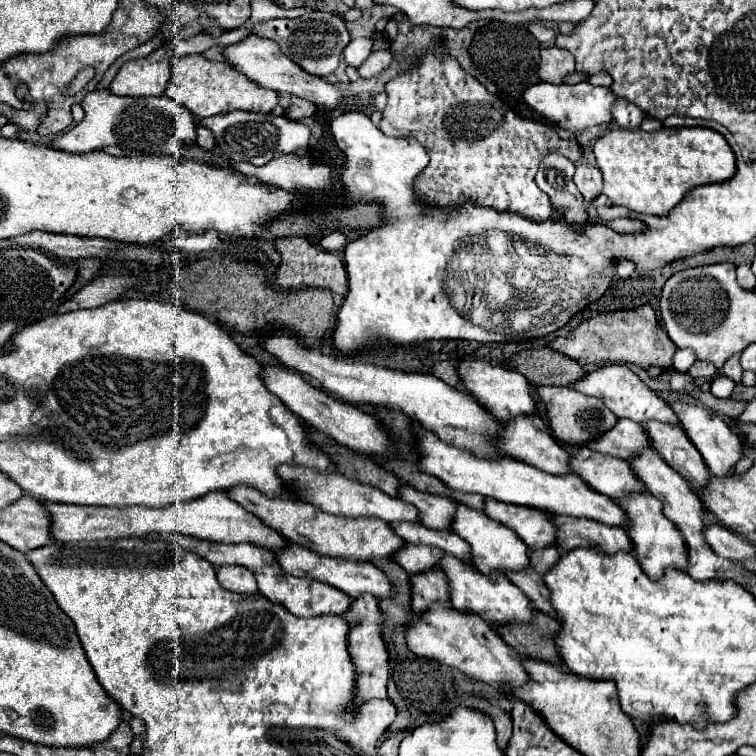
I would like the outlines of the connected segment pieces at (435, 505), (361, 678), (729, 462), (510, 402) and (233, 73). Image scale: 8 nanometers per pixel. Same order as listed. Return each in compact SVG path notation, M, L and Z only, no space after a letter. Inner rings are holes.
M401 485L397 497L411 503L413 507L417 507L421 525L425 525L429 529L439 529L439 531L451 527L453 509L457 507L457 503L453 499L443 497L443 495L431 495L431 493L417 491L411 485Z
M363 593L361 597L355 597L353 603L349 605L347 613L341 615L347 625L349 625L349 633L347 633L347 651L351 657L351 663L355 665L355 699L351 701L341 717L345 721L351 721L355 717L355 713L359 711L361 703L367 703L369 699L385 699L387 697L387 679L389 679L389 657L387 657L387 649L383 645L383 637L381 637L381 611L377 605L377 597ZM357 615L357 619L355 619Z
M675 401L675 403L669 403L671 409L675 411L683 431L687 433L689 441L693 441L693 445L697 447L697 451L701 453L703 457L703 463L707 465L709 473L711 475L725 475L725 473L731 473L735 463L743 457L743 439L739 433L735 433L719 415L715 415L713 411L701 407L701 405L691 405L691 403L681 403L681 401Z
M461 357L457 361L455 371L457 371L459 379L463 381L465 389L475 397L475 401L485 411L489 411L493 417L497 417L499 421L509 421L509 417L535 413L535 401L529 393L529 383L525 381L525 377L521 377L521 373L505 369L501 365L491 365L491 363L485 363L485 361L477 361L473 357Z
M187 55L187 57L175 59L171 81L167 85L167 95L171 95L177 103L185 105L199 119L237 111L237 109L271 113L279 105L279 95L275 91L269 91L257 85L255 81L247 79L233 65L211 61L211 59L205 59L203 55Z

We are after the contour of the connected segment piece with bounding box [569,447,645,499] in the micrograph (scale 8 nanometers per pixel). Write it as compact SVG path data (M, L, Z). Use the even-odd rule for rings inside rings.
M579 447L579 451L571 453L569 467L581 477L581 481L587 483L587 487L611 499L623 497L625 491L645 491L645 487L633 475L631 465L619 457Z

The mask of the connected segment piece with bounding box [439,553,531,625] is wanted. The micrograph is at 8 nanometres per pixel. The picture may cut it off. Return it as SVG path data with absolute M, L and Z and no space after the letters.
M443 553L443 557L439 559L439 567L443 569L449 581L449 597L455 609L477 613L481 619L485 619L491 625L507 625L507 621L529 621L531 603L525 597L525 593L521 593L521 589L509 583L507 577L499 573L483 575L475 567L469 567L465 561L459 561L449 553Z

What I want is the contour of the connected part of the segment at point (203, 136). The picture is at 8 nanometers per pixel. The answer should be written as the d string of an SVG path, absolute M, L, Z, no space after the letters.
M199 127L197 129L197 143L201 145L201 147L205 147L205 149L213 149L213 145L215 145L215 135L213 135L213 131L211 129L207 129L207 127Z

